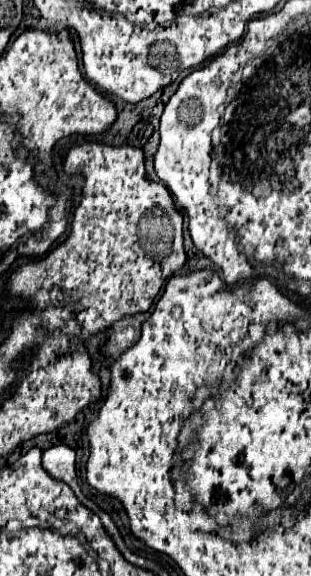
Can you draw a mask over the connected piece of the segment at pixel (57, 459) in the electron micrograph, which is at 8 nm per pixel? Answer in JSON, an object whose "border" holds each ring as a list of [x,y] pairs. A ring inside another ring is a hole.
{"border":[[[57,444],[49,450],[43,452],[43,468],[57,480],[63,480],[71,486],[71,490],[75,492],[75,496],[87,506],[91,506],[93,512],[97,512],[105,524],[105,528],[109,528],[109,518],[107,518],[107,512],[103,512],[91,498],[87,498],[83,494],[83,490],[79,488],[77,484],[77,472],[75,472],[75,450],[69,448],[67,444]]]}

